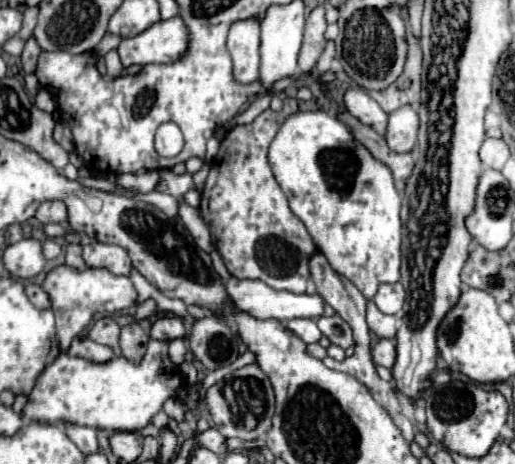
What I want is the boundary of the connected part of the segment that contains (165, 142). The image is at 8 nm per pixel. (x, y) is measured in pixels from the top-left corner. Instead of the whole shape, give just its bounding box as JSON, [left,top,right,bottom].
[155,123,183,155]

